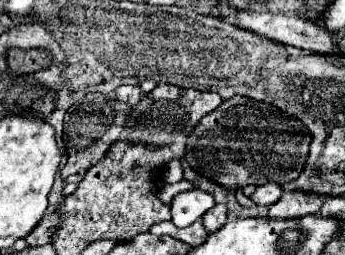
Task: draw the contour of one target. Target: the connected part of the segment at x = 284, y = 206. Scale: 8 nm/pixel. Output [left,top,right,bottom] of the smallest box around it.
[270,192,322,218]

